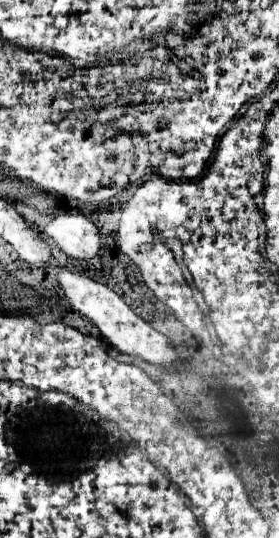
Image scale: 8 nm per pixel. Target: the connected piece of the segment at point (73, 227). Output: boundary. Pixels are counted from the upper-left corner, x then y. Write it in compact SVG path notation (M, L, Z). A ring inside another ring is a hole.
M56 213L44 233L70 257L90 259L100 253L102 241L96 225L80 213Z

